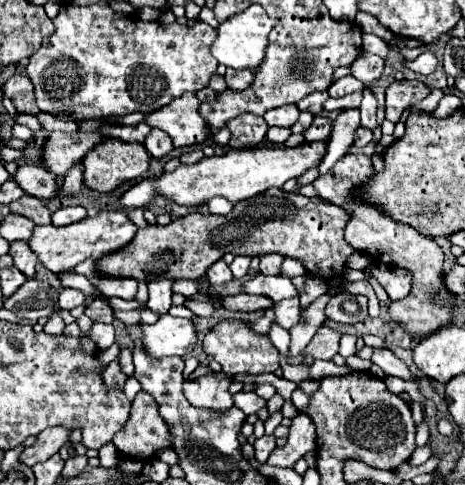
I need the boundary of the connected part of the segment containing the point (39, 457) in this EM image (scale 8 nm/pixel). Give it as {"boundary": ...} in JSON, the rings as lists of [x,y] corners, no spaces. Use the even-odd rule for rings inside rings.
{"boundary":[[[50,427],[46,431],[42,431],[36,439],[36,443],[32,447],[26,447],[22,453],[22,461],[28,467],[34,467],[36,463],[42,463],[46,459],[50,459],[54,453],[58,453],[58,449],[68,443],[72,429],[66,427]]]}

